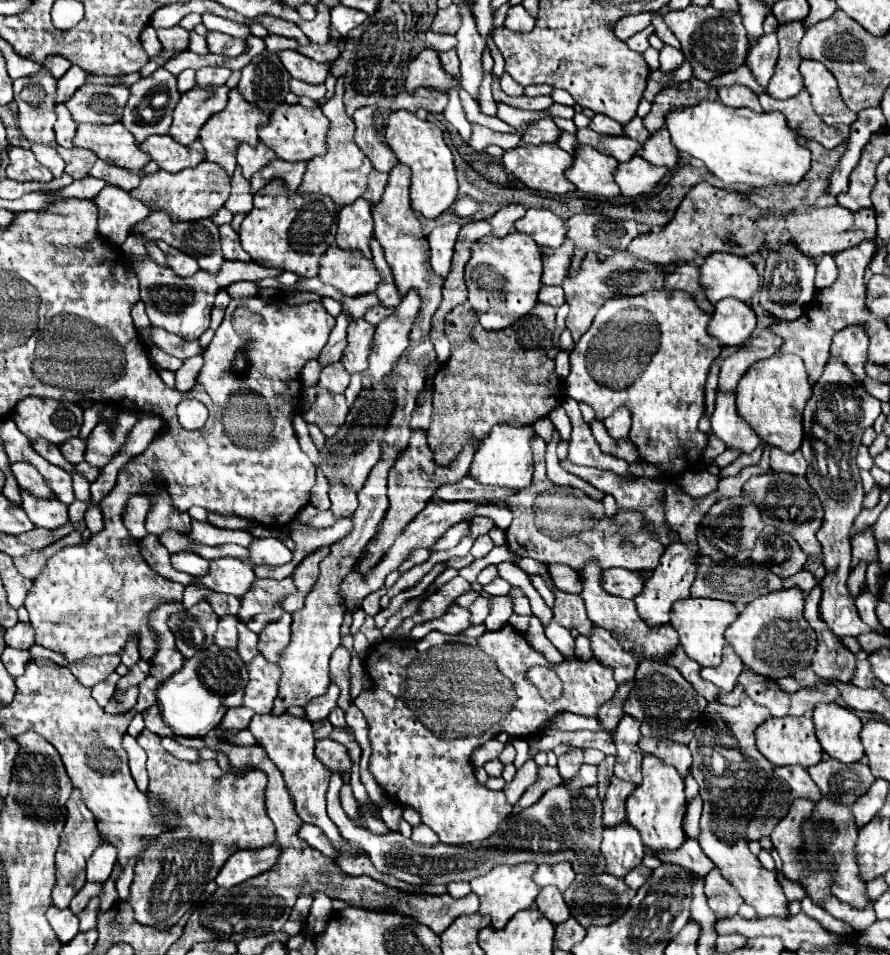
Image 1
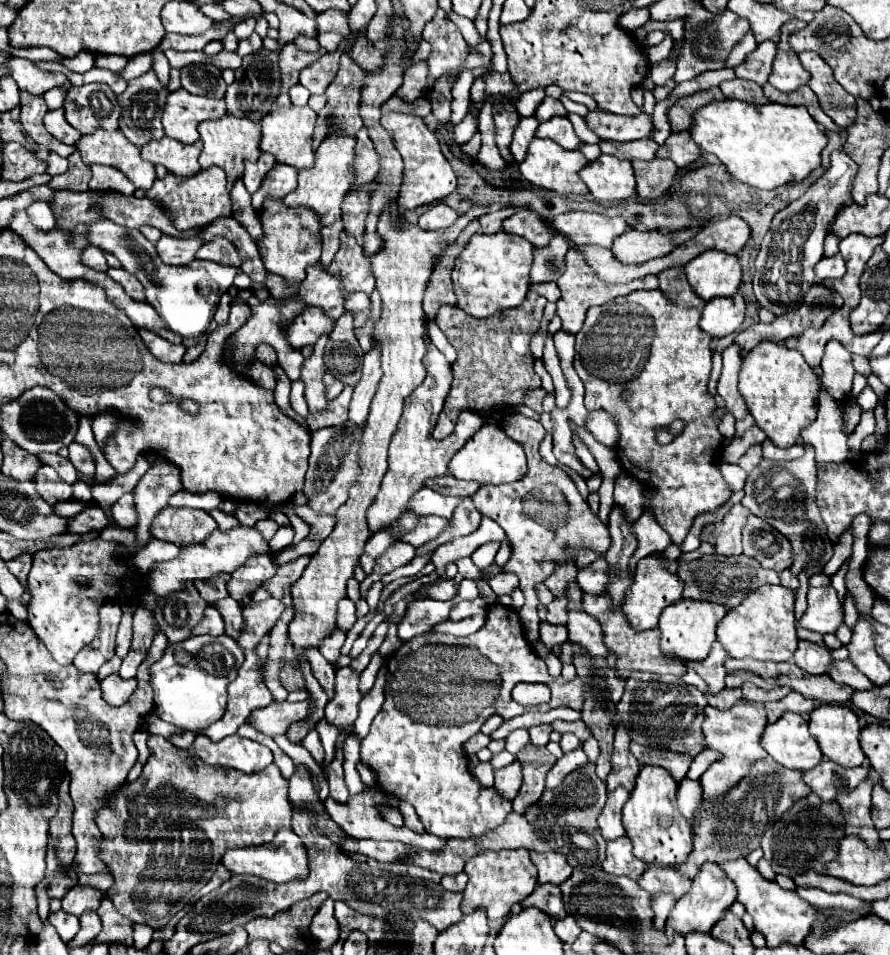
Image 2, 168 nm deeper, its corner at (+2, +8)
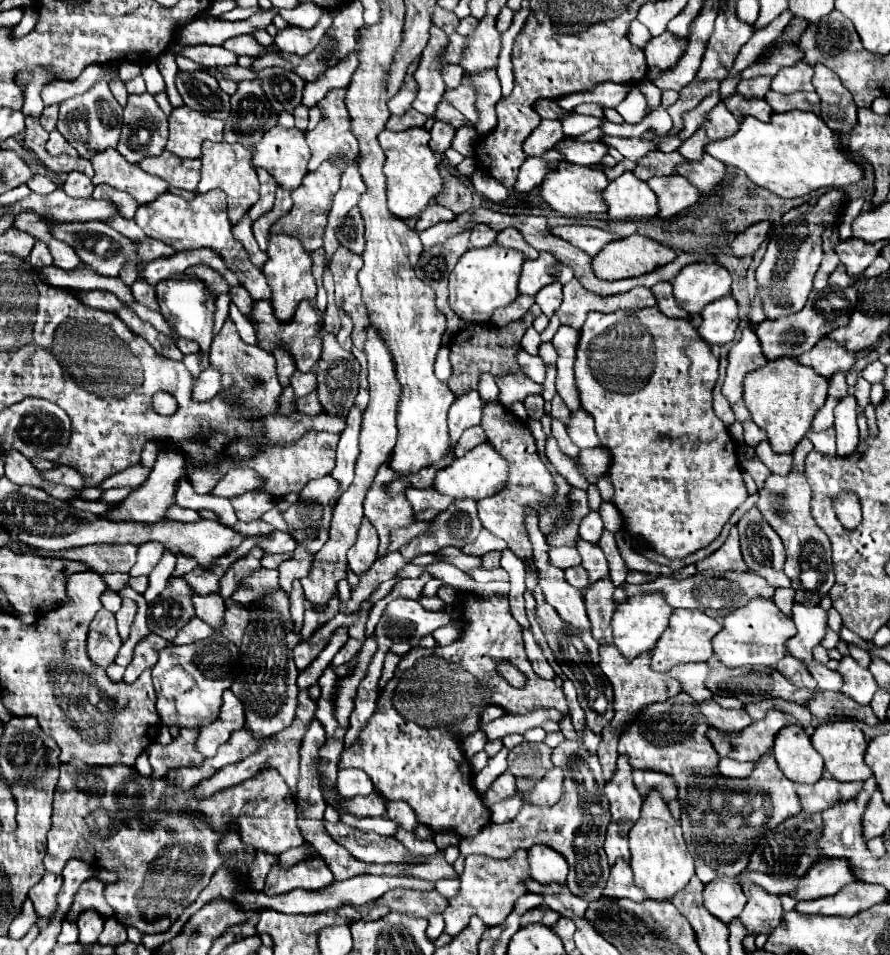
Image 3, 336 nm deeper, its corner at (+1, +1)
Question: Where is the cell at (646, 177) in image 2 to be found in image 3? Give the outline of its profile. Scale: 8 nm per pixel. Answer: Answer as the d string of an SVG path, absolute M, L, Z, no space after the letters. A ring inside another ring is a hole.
M674 174L666 178L650 178L648 186L654 190L658 196L658 206L660 206L660 218L670 220L682 210L694 206L700 198L698 188L694 188L686 178Z

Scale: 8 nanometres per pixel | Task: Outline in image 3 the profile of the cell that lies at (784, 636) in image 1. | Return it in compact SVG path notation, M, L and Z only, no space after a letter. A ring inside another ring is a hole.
M754 598L746 606L734 610L724 618L722 630L712 638L712 648L718 660L728 668L740 668L740 666L774 666L778 660L786 656L786 640L790 640L796 634L794 622L784 616L778 606L772 600Z

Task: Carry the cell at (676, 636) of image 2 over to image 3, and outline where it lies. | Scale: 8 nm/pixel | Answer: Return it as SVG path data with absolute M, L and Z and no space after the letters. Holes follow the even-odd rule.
M674 610L670 616L670 626L656 642L656 648L652 650L652 662L650 668L654 672L668 672L676 664L694 664L694 662L706 662L712 656L712 638L720 632L720 622L706 616L700 610Z

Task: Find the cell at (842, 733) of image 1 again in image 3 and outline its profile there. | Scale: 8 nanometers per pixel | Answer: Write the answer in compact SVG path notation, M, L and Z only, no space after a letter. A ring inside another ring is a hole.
M838 720L838 722L820 724L812 734L812 746L824 758L824 766L832 774L832 778L840 782L852 782L852 780L868 780L872 776L872 770L864 762L864 752L866 752L868 742L862 730L854 722Z

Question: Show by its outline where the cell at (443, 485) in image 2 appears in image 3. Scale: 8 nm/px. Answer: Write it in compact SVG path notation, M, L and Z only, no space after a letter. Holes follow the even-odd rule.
M410 488L406 490L406 498L410 506L414 506L414 520L418 522L430 522L438 512L446 510L446 506L454 502L454 498L438 494L434 488Z

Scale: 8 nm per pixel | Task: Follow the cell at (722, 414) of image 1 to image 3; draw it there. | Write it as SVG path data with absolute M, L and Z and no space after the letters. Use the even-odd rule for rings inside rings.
M746 326L742 330L740 340L728 352L728 370L726 380L722 384L722 394L730 400L730 404L742 400L742 382L748 372L754 372L766 364L766 356L762 354L758 336L754 334L754 326Z

